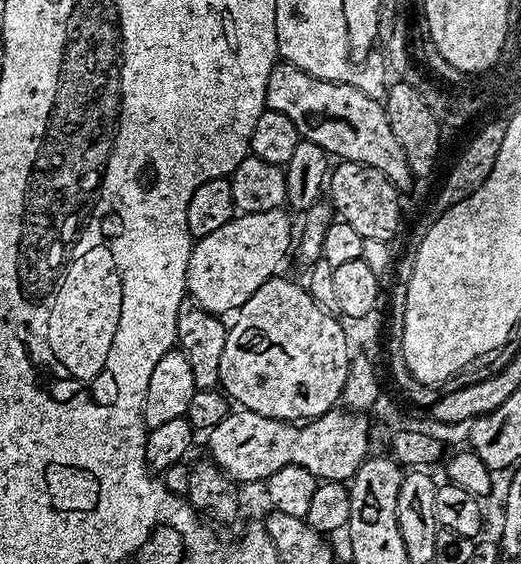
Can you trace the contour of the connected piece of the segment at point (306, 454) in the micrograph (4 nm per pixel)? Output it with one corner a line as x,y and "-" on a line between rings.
241,408
230,411
228,416
221,419
219,426
215,426
207,434
210,452
208,455
212,463
238,482
244,482
244,480
249,484
255,483
256,480
264,482
271,474
275,474
275,470
283,470
283,466
303,466
303,470
307,470
321,482
326,480
349,482
371,452
369,424
364,420
365,418
364,415
354,414
348,410
334,410
325,412
313,420
294,422
267,418
258,412

